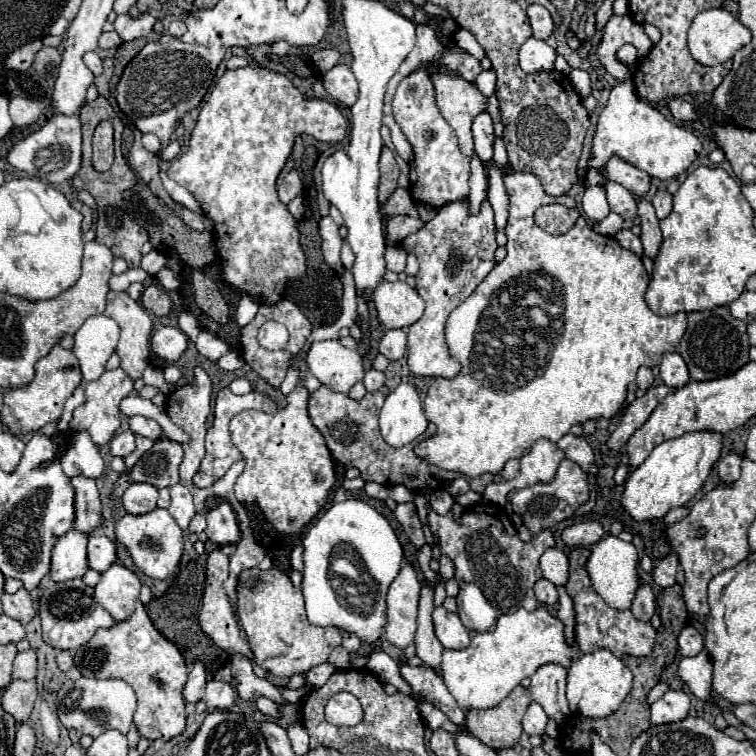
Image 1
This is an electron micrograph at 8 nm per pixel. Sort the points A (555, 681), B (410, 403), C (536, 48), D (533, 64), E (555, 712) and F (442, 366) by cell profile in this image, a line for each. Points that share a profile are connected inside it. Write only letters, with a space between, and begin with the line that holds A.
A E
B
C D
F

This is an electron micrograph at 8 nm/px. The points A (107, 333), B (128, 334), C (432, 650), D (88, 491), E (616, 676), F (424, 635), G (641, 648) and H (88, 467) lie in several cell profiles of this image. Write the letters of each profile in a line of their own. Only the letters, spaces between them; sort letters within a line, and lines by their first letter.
A
B
C F
D
E
G
H

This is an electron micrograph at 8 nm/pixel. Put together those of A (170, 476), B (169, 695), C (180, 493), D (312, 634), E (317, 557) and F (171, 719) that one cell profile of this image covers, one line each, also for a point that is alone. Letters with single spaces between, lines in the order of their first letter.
A
B F
C
D
E

